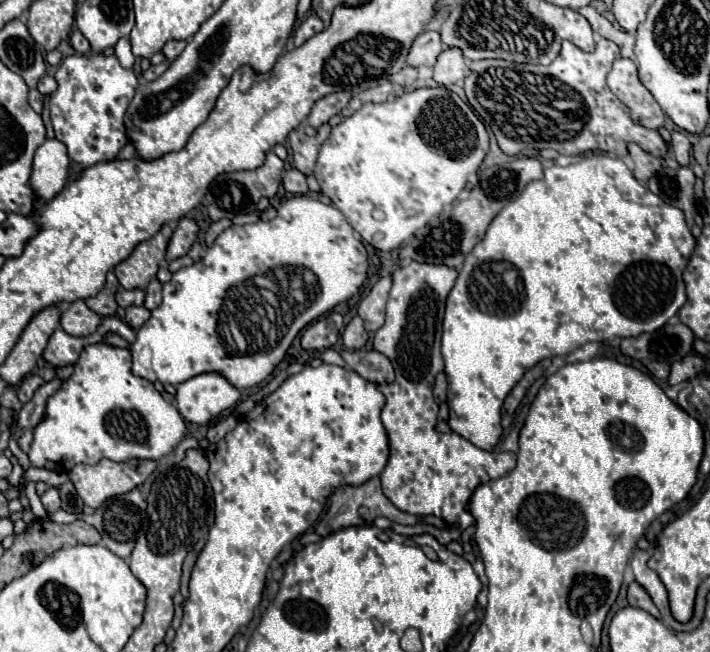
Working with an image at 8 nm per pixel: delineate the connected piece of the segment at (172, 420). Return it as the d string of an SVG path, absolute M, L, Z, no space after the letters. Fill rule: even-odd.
M98 343L98 345L88 345L82 353L80 353L80 359L78 363L74 365L74 373L70 379L66 379L60 387L60 391L56 391L56 395L52 395L48 399L48 409L46 409L46 419L34 429L34 441L32 441L32 447L28 451L28 457L30 457L30 463L34 467L42 467L42 469L52 469L52 471L70 471L74 465L78 463L86 463L86 465L96 465L100 459L110 459L110 461L116 461L116 463L124 463L128 459L160 459L164 455L168 455L184 437L186 433L186 423L184 419L180 417L178 409L170 403L166 403L162 399L162 395L154 389L152 383L148 383L146 379L140 379L140 377L134 377L132 371L132 357L130 357L130 351L128 349L120 349L120 347L112 347L112 345L104 345L104 343Z

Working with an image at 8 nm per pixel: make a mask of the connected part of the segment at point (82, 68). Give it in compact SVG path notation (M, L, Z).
M88 53L88 55L72 55L66 57L54 75L58 89L50 97L50 117L54 125L56 139L62 141L68 149L68 157L82 169L100 163L100 161L112 161L118 151L128 143L126 129L124 129L124 113L134 97L136 91L136 75L132 69L124 69L116 55L104 55L104 53Z

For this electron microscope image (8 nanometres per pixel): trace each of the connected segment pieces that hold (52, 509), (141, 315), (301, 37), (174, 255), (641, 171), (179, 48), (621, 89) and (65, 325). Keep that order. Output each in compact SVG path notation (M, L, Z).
M48 487L48 491L42 495L42 505L44 505L48 515L52 515L52 513L56 513L60 509L60 495L58 495L58 491L54 487Z
M128 307L124 321L132 327L132 331L138 331L148 321L150 311L146 307Z
M316 17L304 19L304 21L296 27L296 31L294 31L294 45L300 47L304 41L308 41L310 37L314 37L314 35L320 33L322 29L324 29L324 25L322 25Z
M180 219L176 231L172 233L172 239L168 243L168 251L166 251L166 261L178 259L182 255L186 255L196 239L198 233L198 225L194 223L194 219Z
M630 143L630 145L628 145L628 151L630 151L630 155L632 155L634 163L636 163L634 175L636 175L636 179L640 179L642 185L646 185L646 181L648 181L654 173L658 173L658 171L662 169L662 165L664 165L664 159L662 159L662 157L654 157L654 155L642 151L636 143Z
M168 41L168 43L164 45L162 53L166 55L166 59L174 61L174 59L184 51L184 47L186 47L186 41Z
M616 59L612 71L608 73L608 87L630 109L630 115L638 125L654 131L664 125L666 115L654 101L652 93L640 83L634 61Z
M76 301L76 303L70 303L66 311L62 311L60 325L68 335L86 337L86 335L92 335L100 325L100 315L88 309L84 301Z

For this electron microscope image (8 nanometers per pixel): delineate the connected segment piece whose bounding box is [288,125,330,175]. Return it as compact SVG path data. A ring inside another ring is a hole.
M322 125L316 133L316 137L308 137L302 131L292 131L288 135L292 155L294 155L294 167L302 171L304 175L312 175L312 169L316 165L316 157L320 151L320 145L330 135L330 125Z

